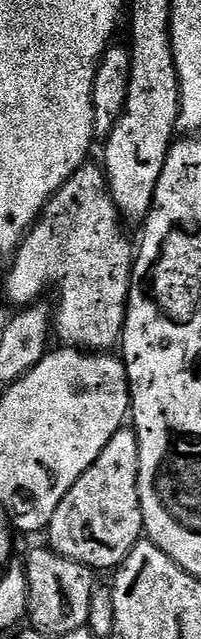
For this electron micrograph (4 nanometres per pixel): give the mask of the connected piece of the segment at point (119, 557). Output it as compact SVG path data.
M130 427L118 429L96 463L60 499L60 507L56 507L48 526L49 548L95 571L117 570L144 537L144 489L140 484L143 469L138 460L138 434Z

